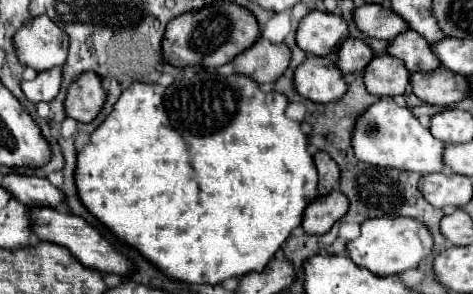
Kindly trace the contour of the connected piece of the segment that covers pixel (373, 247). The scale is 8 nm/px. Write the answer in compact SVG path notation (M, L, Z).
M381 217L361 223L361 235L347 243L347 255L357 267L369 269L373 275L387 277L407 269L415 269L421 259L429 257L433 249L433 237L429 229L409 217Z

